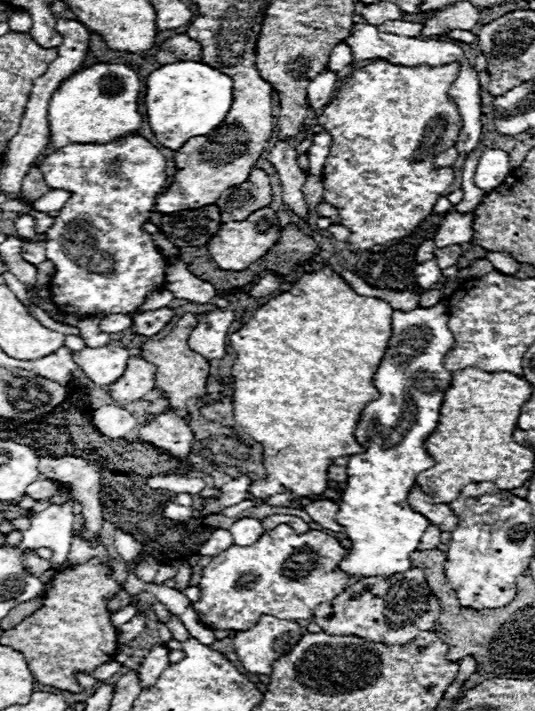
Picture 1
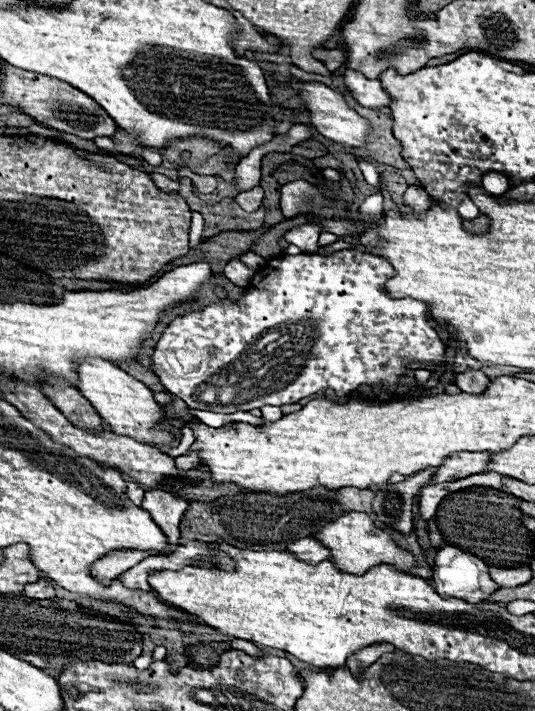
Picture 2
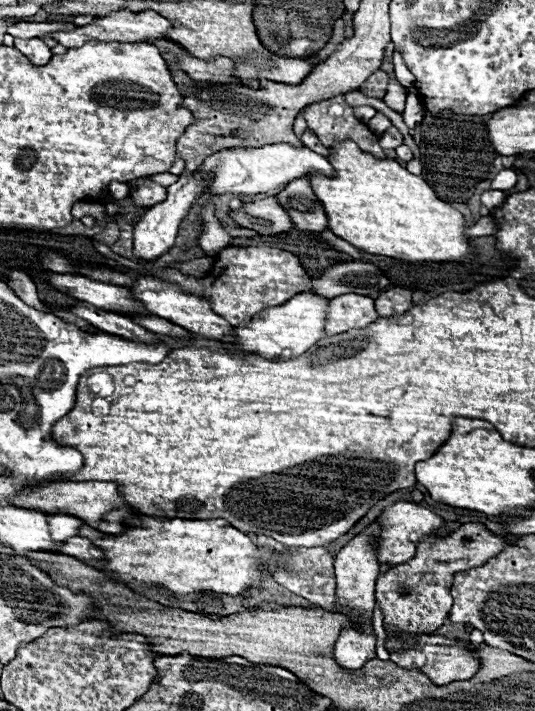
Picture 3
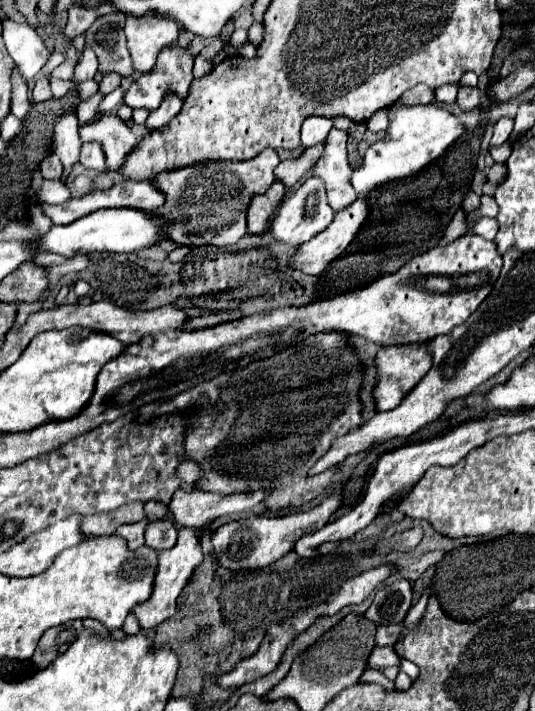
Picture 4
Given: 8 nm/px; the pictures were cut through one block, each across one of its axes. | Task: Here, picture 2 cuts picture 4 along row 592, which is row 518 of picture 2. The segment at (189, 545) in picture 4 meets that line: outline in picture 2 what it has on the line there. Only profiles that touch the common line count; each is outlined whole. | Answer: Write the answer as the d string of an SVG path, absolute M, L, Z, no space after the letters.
M150 490L144 496L144 502L140 506L142 510L146 510L152 520L158 524L158 528L164 532L166 540L170 546L178 544L180 538L180 518L188 508L188 502L182 498L176 498L164 490Z

